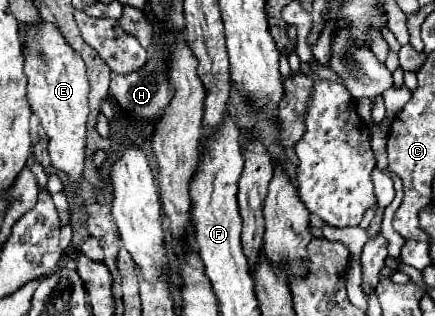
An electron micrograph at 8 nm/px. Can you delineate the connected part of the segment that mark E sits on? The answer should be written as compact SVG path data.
M42 21L28 29L28 51L24 53L24 73L28 75L28 101L32 113L40 119L46 137L48 137L48 155L52 167L68 175L70 185L64 187L64 193L74 203L78 185L84 173L86 161L86 119L88 119L88 77L82 57L64 41L62 33L52 25Z

